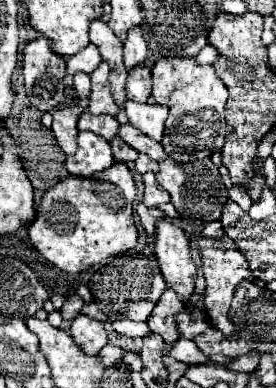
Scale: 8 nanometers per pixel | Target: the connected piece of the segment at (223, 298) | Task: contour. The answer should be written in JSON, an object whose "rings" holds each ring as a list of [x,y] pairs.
{"rings":[[[192,236],[192,240],[198,242],[198,248],[202,252],[202,268],[204,268],[204,276],[206,276],[206,300],[204,300],[204,304],[206,304],[206,310],[210,312],[210,320],[214,320],[214,326],[218,326],[218,330],[230,334],[230,332],[234,332],[234,324],[228,320],[228,310],[230,310],[234,288],[242,280],[252,280],[254,274],[250,272],[242,252],[236,250],[234,242],[228,236],[220,238],[220,246],[214,244],[216,242],[214,238]]]}

